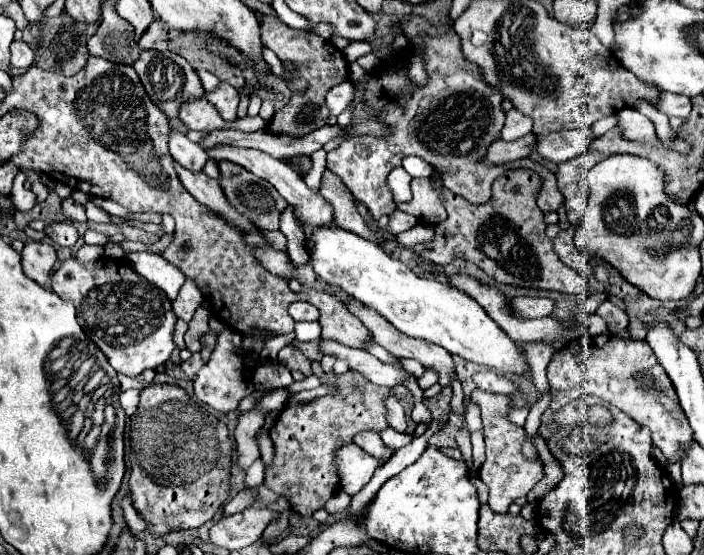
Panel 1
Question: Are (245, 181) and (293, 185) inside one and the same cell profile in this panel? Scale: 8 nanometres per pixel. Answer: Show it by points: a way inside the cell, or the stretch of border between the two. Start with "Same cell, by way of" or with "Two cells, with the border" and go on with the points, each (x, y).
Two cells, with the border (217, 162), (226, 160), (241, 165), (250, 173), (256, 174), (260, 179), (271, 183), (289, 204)

